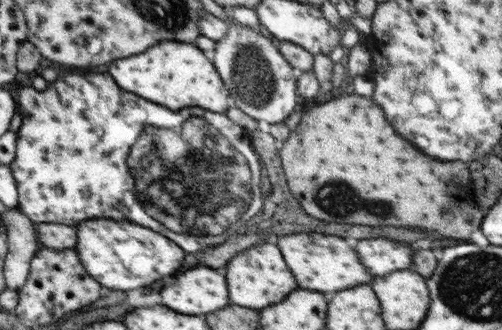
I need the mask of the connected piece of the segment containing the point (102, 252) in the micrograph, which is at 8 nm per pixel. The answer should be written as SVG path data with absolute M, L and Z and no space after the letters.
M102 218L86 220L86 224L82 222L76 227L78 243L74 249L81 256L82 264L94 280L100 281L110 290L132 290L148 286L162 276L176 272L184 262L184 250L176 242L132 222Z

